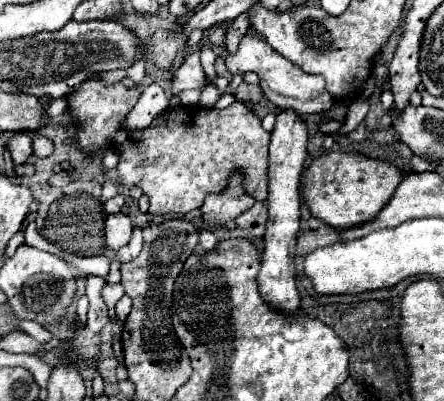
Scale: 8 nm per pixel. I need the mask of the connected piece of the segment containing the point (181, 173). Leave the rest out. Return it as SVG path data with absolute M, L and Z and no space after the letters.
M97 74L83 80L75 92L65 94L71 120L77 124L77 148L85 154L103 148L115 150L119 154L117 182L125 188L139 186L149 196L149 214L187 214L201 208L205 196L223 192L233 174L241 176L245 194L255 200L267 198L271 136L249 108L241 102L225 110L179 104L167 112L173 114L173 122L153 122L147 128L133 130L125 124L125 118L139 96L139 90L131 90L121 82L105 84Z

